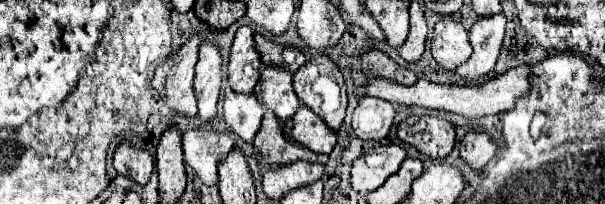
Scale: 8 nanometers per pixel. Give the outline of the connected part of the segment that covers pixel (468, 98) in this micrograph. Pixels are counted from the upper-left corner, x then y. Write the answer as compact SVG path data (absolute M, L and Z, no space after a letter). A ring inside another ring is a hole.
M518 66L512 68L496 78L490 78L484 84L478 86L454 86L454 84L436 84L436 82L428 82L426 78L416 80L410 86L402 86L396 84L392 80L386 78L368 78L366 84L366 94L368 96L376 96L382 100L390 100L396 104L406 104L406 106L426 106L426 108L436 108L436 110L448 110L448 112L458 112L466 118L474 118L474 116L488 116L488 114L500 114L506 110L512 110L516 106L516 100L524 98L530 94L532 82L530 82L530 66Z

